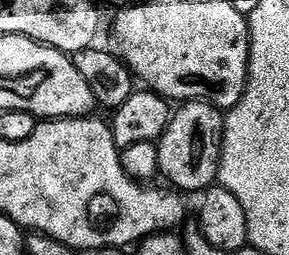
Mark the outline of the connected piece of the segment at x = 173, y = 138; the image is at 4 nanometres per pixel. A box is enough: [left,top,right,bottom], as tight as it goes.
[158,101,225,194]

